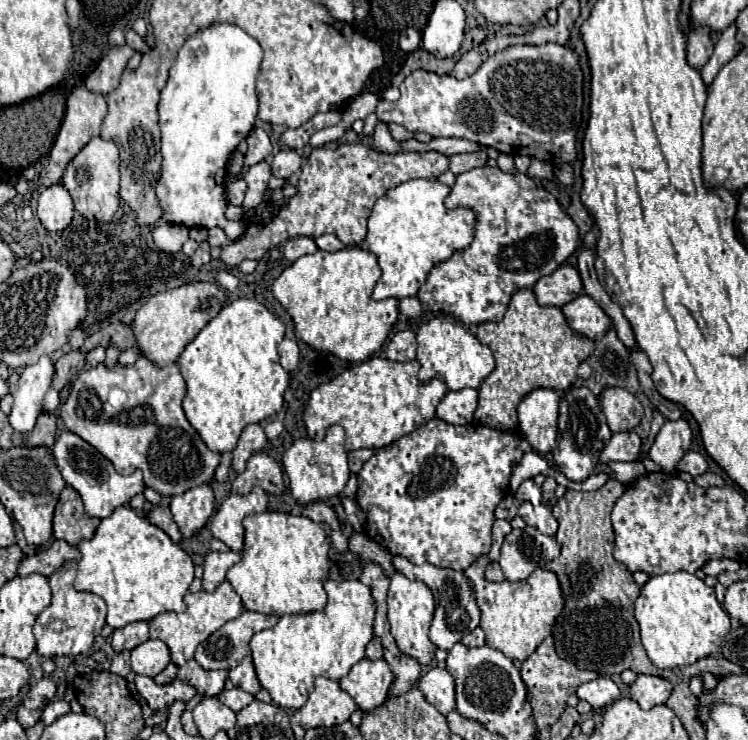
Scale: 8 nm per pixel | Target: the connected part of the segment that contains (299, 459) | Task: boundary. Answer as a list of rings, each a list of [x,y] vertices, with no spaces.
[[[332,425],[322,441],[314,441],[314,439],[294,441],[292,447],[286,449],[282,457],[282,465],[290,479],[290,493],[300,505],[308,505],[340,495],[350,477],[348,453],[344,449],[344,429],[340,425]]]

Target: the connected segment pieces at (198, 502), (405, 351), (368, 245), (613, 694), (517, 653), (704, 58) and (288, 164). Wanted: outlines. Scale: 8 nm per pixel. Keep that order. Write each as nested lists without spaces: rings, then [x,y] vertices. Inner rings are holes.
[[[210,485],[194,487],[172,497],[170,511],[184,539],[192,539],[214,513],[214,493]]]
[[[398,331],[386,345],[386,357],[392,361],[412,361],[416,357],[416,335],[414,331]]]
[[[412,179],[406,183],[400,183],[392,189],[388,189],[386,195],[382,195],[370,213],[368,219],[368,235],[364,237],[364,241],[358,243],[358,247],[368,249],[370,253],[376,255],[382,277],[378,279],[372,299],[380,301],[380,299],[404,299],[404,297],[412,297],[418,293],[418,289],[422,287],[422,283],[426,281],[430,269],[452,257],[454,251],[460,251],[464,247],[468,247],[474,239],[474,211],[470,209],[446,209],[444,207],[444,199],[450,193],[450,187],[442,185],[440,181],[430,181],[430,179]]]
[[[598,677],[590,683],[584,683],[578,687],[576,693],[580,699],[588,701],[594,709],[602,709],[620,697],[620,689],[610,677]]]
[[[482,555],[464,571],[472,585],[472,595],[480,605],[480,627],[486,633],[486,645],[502,651],[510,659],[526,661],[528,655],[550,635],[552,625],[564,607],[558,577],[552,571],[536,569],[528,579],[518,583],[488,583],[484,579],[484,567],[488,563],[490,559]]]
[[[692,29],[688,43],[686,43],[688,65],[692,65],[694,69],[700,71],[708,63],[712,49],[714,49],[714,43],[712,43],[710,31],[708,29]]]
[[[282,149],[274,155],[272,161],[272,175],[288,179],[300,169],[300,155],[294,149]]]

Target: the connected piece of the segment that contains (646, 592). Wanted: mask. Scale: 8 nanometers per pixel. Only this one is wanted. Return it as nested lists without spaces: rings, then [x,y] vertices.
[[[676,571],[650,577],[634,603],[642,645],[660,669],[692,665],[718,651],[718,641],[730,631],[730,617],[716,601],[714,589],[692,573]]]

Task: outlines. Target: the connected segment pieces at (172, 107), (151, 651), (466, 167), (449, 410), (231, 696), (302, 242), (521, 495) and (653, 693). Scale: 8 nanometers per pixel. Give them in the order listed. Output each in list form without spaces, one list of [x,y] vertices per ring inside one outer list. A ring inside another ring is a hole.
[[[216,23],[208,25],[186,39],[182,45],[174,67],[170,69],[170,79],[162,89],[158,103],[160,131],[162,131],[162,171],[156,185],[156,195],[164,209],[164,221],[184,225],[184,227],[220,227],[227,237],[235,241],[246,229],[243,221],[231,221],[224,217],[228,201],[224,197],[226,185],[226,165],[234,149],[246,135],[254,129],[258,99],[256,99],[256,77],[262,63],[262,47],[254,37],[250,37],[236,23]]]
[[[148,639],[136,649],[132,649],[132,671],[136,675],[156,677],[170,663],[170,651],[166,643],[158,639]]]
[[[466,153],[466,155],[452,155],[450,159],[450,169],[454,175],[460,175],[464,171],[470,171],[474,167],[484,167],[486,165],[486,153]]]
[[[460,389],[450,391],[440,401],[436,409],[436,417],[448,421],[450,425],[468,425],[472,423],[472,415],[478,405],[478,391],[476,389]]]
[[[234,687],[234,689],[230,689],[230,691],[222,691],[222,693],[218,695],[218,701],[222,701],[226,707],[230,707],[234,713],[238,713],[238,711],[244,709],[246,705],[250,705],[250,703],[254,701],[254,697],[252,697],[250,693],[246,693],[246,691]]]
[[[294,237],[290,241],[286,242],[284,247],[284,257],[288,261],[296,261],[298,257],[302,255],[308,255],[308,253],[316,253],[318,247],[312,237]]]
[[[528,479],[528,481],[524,481],[524,483],[518,487],[516,499],[518,499],[518,501],[530,501],[532,505],[540,505],[540,503],[542,503],[540,487],[538,487],[532,479]]]
[[[638,675],[638,679],[630,685],[630,697],[644,709],[652,709],[654,705],[666,703],[672,693],[672,685],[660,677]]]

